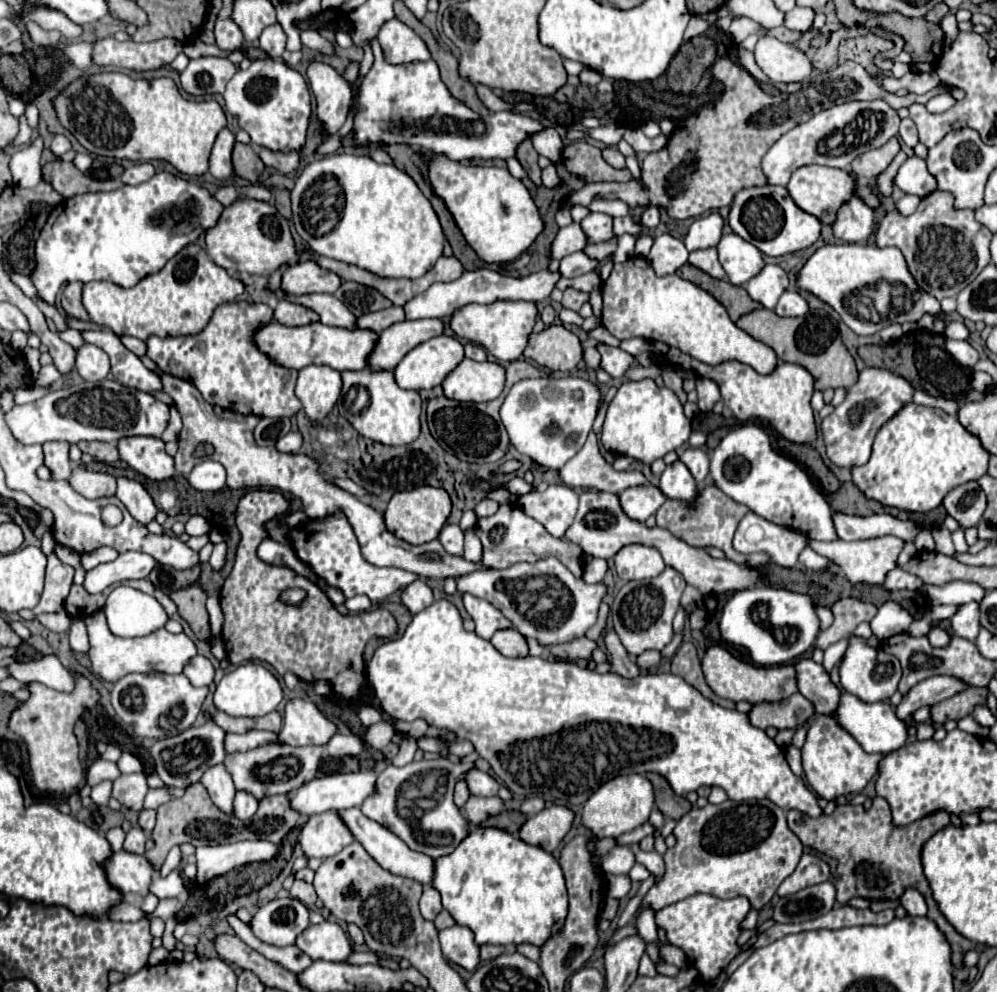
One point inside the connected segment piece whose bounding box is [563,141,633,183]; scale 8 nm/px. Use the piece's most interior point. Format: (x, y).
(580, 158)

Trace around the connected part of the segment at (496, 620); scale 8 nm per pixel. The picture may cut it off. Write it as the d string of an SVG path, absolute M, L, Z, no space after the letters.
M463 595L463 603L465 603L465 609L467 613L473 617L477 629L475 633L483 639L491 639L495 631L501 631L501 629L513 629L513 623L499 611L495 609L489 601L483 601L483 599L477 599L473 595Z

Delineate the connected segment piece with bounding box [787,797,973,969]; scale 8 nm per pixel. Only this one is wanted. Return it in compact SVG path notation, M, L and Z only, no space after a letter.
M875 797L873 805L869 811L863 809L863 805L839 805L831 815L821 815L817 819L805 817L803 813L789 811L787 813L789 829L801 839L801 843L813 851L825 853L829 857L835 857L837 869L831 877L835 889L837 889L837 901L845 905L851 897L865 897L869 901L875 899L897 899L903 895L905 889L913 887L919 893L923 893L929 913L927 917L937 921L939 929L949 937L953 945L953 965L957 969L963 969L963 957L967 951L973 949L971 941L965 939L955 931L955 927L943 917L939 911L937 901L933 899L929 881L923 873L923 863L921 863L921 851L923 845L941 829L951 825L949 813L945 811L935 811L921 821L915 821L913 825L907 825L905 829L897 829L891 823L891 811L889 803L883 797Z

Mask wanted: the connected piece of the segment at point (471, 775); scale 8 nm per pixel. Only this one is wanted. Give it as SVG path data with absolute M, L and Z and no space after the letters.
M477 769L467 771L467 785L469 785L471 795L481 795L481 797L495 797L501 787L495 781L495 777L491 777L489 773L477 771Z

